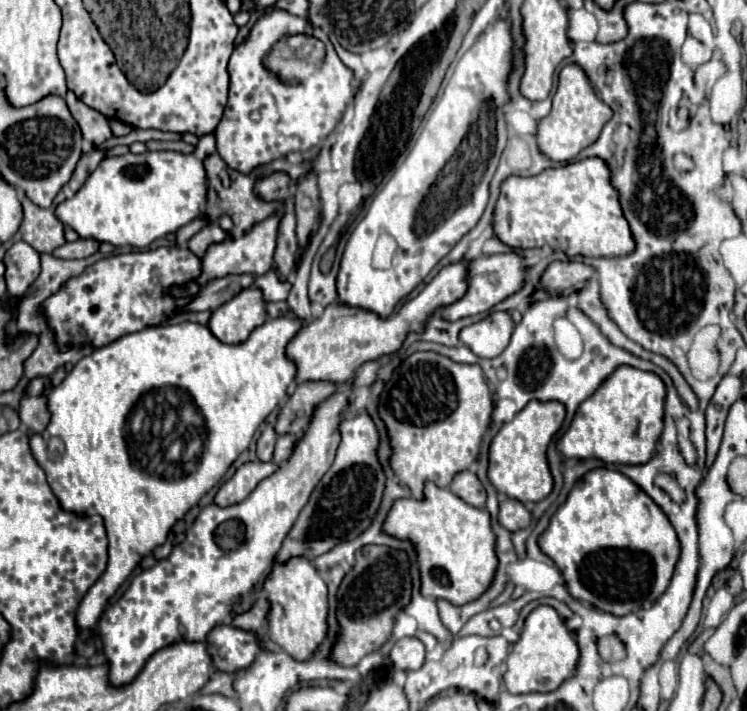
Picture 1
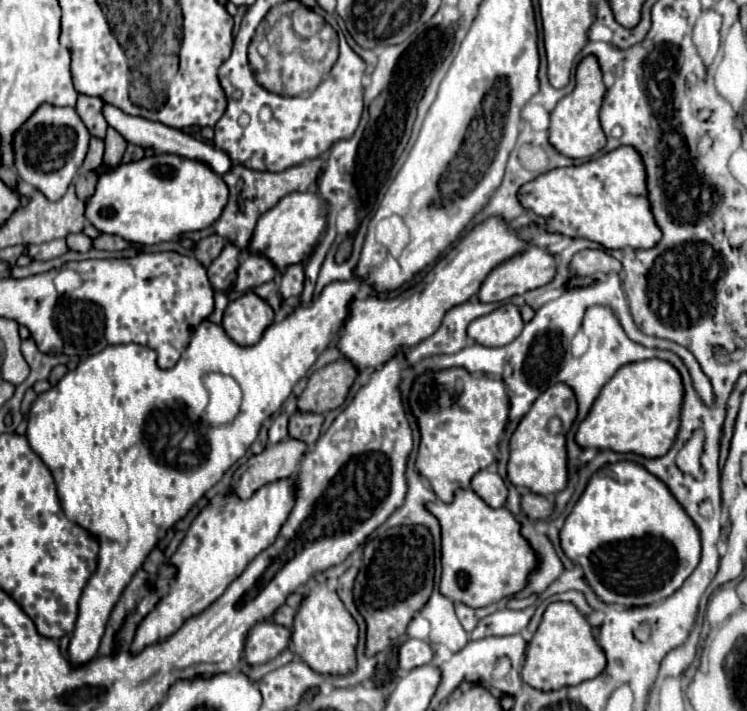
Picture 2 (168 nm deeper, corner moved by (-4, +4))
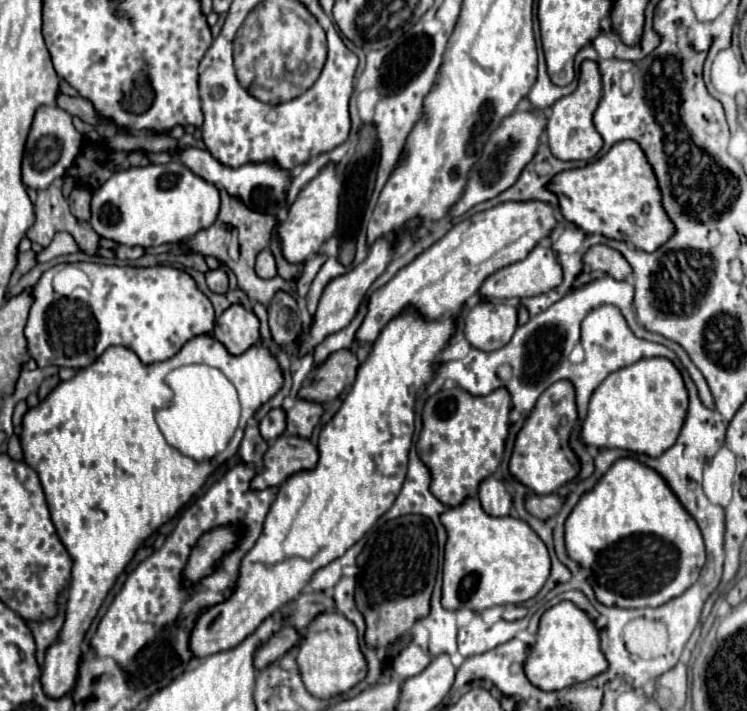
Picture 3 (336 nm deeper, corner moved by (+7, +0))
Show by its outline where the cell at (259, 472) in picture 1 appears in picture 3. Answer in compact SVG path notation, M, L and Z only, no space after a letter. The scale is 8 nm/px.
M283 434L271 442L263 456L263 466L251 480L251 490L265 490L279 486L299 470L311 470L317 464L317 448L299 436Z

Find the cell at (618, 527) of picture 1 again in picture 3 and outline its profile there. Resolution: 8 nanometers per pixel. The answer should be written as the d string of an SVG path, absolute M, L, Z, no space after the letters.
M633 458L613 462L599 482L579 498L565 520L565 550L571 560L589 572L587 580L595 598L603 606L617 608L661 606L683 594L699 578L705 564L705 546L695 520L685 512L665 480Z

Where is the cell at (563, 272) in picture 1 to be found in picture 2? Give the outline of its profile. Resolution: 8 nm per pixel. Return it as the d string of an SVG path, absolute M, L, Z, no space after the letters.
M582 250L572 258L570 268L580 276L592 276L596 272L622 272L622 264L604 250Z

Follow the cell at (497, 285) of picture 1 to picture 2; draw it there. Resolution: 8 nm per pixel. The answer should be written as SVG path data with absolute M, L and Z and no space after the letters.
M530 246L522 254L502 262L500 266L496 266L488 274L488 278L480 286L478 300L480 302L502 302L502 300L508 300L508 298L512 298L516 294L524 294L528 290L536 290L540 286L546 286L548 282L554 280L554 276L556 276L556 258L548 250L544 250L544 248Z

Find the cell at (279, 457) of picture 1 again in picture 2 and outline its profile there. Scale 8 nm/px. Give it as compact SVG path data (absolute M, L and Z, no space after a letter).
M296 410L290 416L290 438L302 440L306 442L310 448L316 444L320 430L322 430L322 422L324 422L324 414L312 414L312 412L300 412Z

